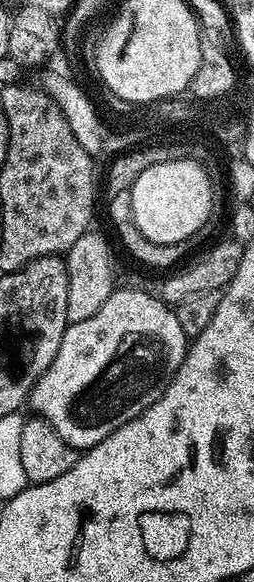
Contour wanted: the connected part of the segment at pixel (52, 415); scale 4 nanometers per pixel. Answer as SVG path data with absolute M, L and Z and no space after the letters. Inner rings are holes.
M116 288L89 320L68 325L53 364L31 390L30 405L35 405L34 413L46 419L76 451L88 450L129 420L141 416L163 395L188 349L187 333L181 328L175 310L162 297L155 295L154 298L143 290Z

